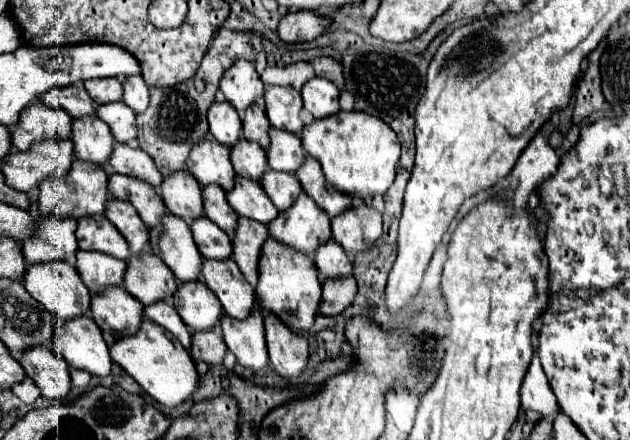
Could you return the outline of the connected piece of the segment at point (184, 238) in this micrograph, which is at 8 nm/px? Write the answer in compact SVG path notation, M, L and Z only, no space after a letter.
M168 214L164 216L162 234L154 242L154 230L150 232L152 250L164 260L164 264L174 272L174 276L186 284L186 282L198 282L202 274L202 254L198 252L198 246L192 238L192 232L184 220L176 220L176 216Z

